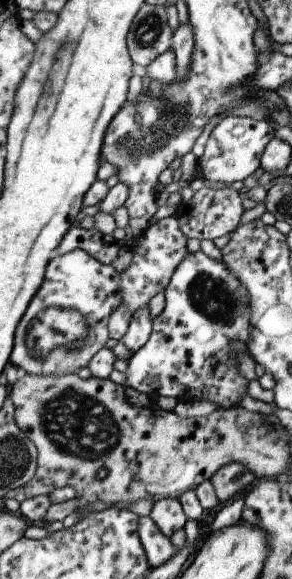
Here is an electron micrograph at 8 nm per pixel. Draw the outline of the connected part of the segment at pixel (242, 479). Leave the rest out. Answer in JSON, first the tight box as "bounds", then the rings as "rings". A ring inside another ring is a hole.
{"bounds":[210,463,256,501],"rings":[[[238,463],[227,464],[210,477],[210,482],[220,501],[228,500],[239,494],[247,485],[254,484],[256,477],[244,465]]]}

